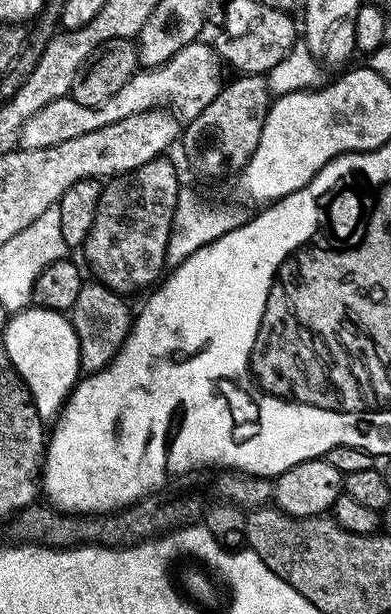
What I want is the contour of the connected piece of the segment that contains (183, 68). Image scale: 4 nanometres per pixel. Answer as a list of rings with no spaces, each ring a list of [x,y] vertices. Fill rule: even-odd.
[[[209,43],[204,47],[187,45],[165,63],[138,70],[133,79],[127,81],[127,85],[123,85],[123,89],[119,89],[115,97],[103,101],[103,105],[79,105],[79,101],[68,97],[51,101],[51,105],[43,105],[43,109],[35,113],[21,130],[20,146],[24,150],[50,148],[51,145],[62,144],[63,141],[114,124],[124,117],[134,116],[135,113],[166,107],[184,122],[191,122],[217,97],[225,81],[223,70],[225,67],[222,59]]]

